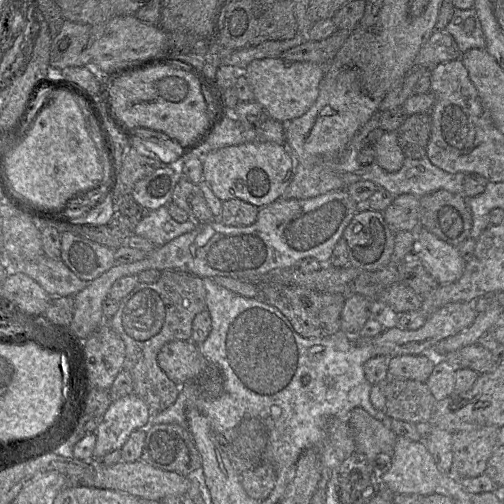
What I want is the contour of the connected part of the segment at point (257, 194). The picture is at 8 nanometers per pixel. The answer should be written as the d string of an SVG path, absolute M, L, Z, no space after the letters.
M248 142L203 152L203 179L221 201L240 199L259 209L272 204L292 181L295 159L286 144Z

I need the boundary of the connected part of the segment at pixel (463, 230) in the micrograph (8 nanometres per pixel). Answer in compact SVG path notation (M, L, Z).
M440 189L419 198L419 225L458 248L470 237L471 208L464 195Z

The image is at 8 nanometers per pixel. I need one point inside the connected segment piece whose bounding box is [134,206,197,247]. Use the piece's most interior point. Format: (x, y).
(158, 226)

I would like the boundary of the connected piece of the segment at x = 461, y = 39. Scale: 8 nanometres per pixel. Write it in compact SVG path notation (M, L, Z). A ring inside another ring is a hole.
M454 10L452 19L444 31L450 34L457 43L461 54L470 49L485 49L486 40L476 10Z

